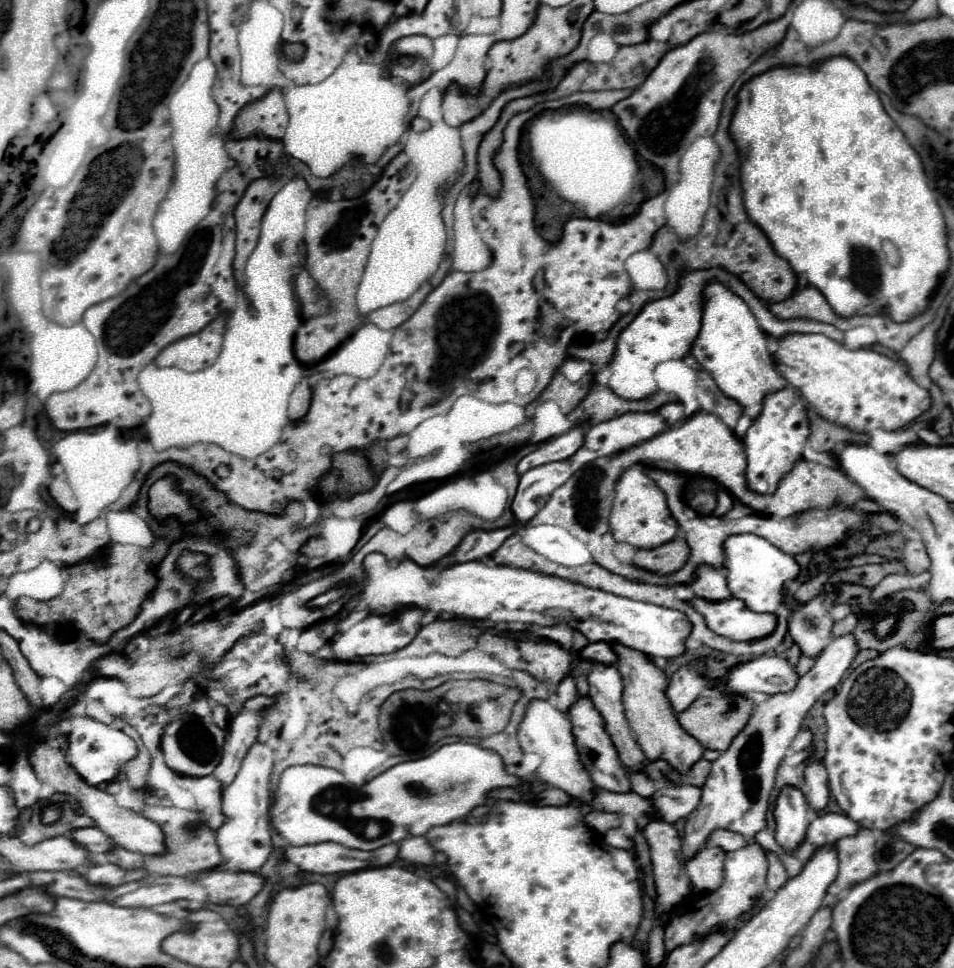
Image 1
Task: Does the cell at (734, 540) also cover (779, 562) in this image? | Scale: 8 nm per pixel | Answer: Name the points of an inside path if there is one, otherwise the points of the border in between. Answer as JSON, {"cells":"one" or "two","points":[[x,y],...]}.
{"cells":"one","points":[[757,548]]}

